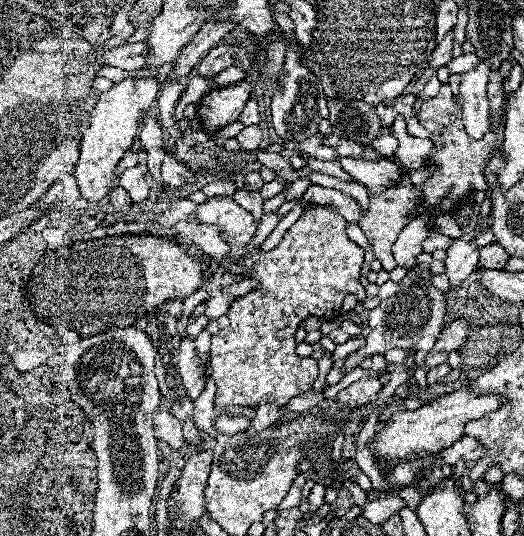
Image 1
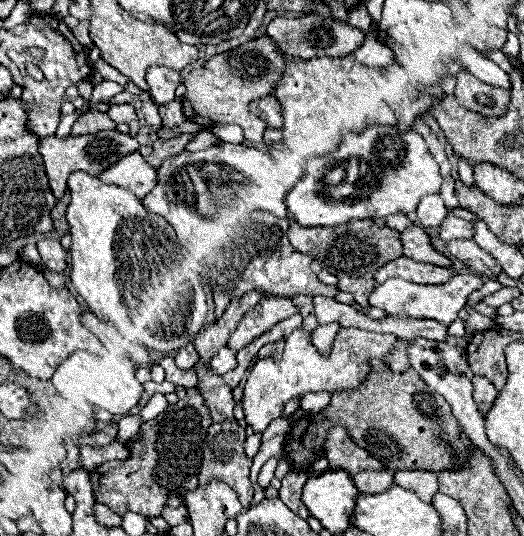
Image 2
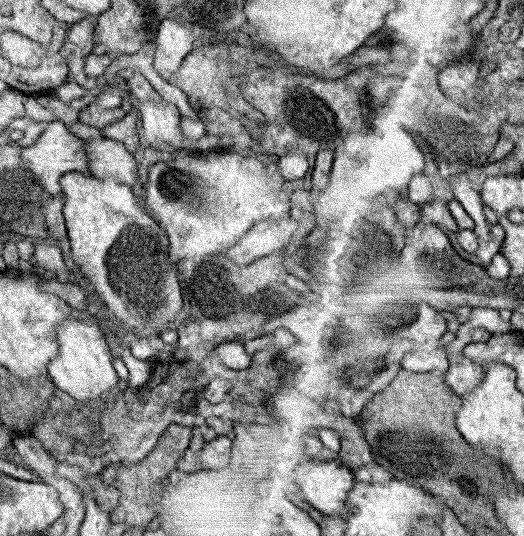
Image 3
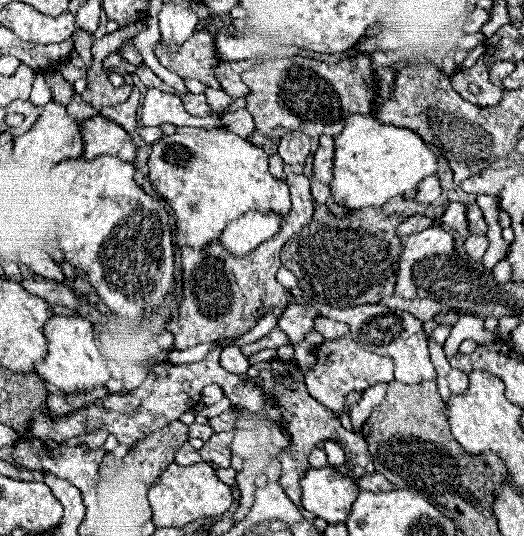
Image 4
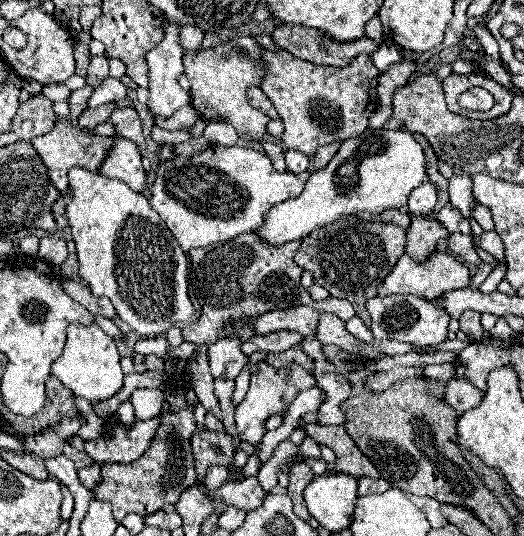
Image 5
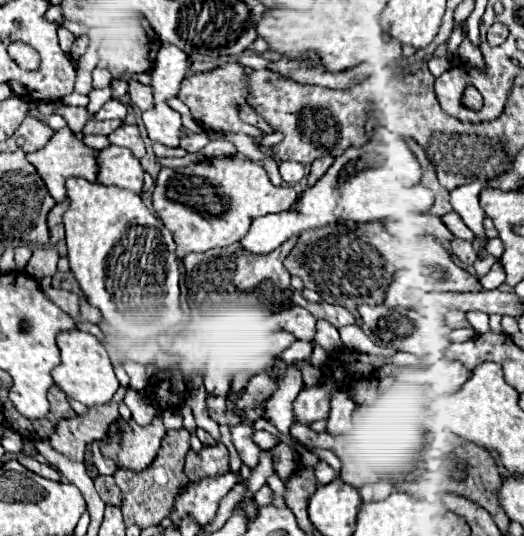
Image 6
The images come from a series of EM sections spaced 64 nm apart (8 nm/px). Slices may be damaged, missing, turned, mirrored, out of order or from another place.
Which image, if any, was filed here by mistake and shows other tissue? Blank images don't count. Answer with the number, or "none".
1

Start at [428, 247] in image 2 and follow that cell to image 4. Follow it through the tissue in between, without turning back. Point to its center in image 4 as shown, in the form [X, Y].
[453, 218]

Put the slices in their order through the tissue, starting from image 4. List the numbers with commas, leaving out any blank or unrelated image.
4, 3, 6, 5, 2

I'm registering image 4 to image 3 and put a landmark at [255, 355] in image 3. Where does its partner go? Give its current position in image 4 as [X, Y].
[251, 359]

